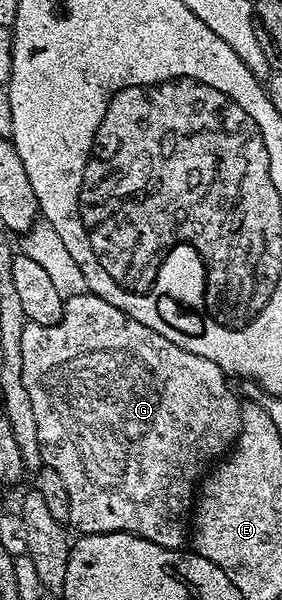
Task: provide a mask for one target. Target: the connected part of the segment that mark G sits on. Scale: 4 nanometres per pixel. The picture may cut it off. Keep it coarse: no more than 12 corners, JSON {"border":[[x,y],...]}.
{"border":[[88,291],[27,324],[83,535],[166,549],[241,431],[221,367]]}

